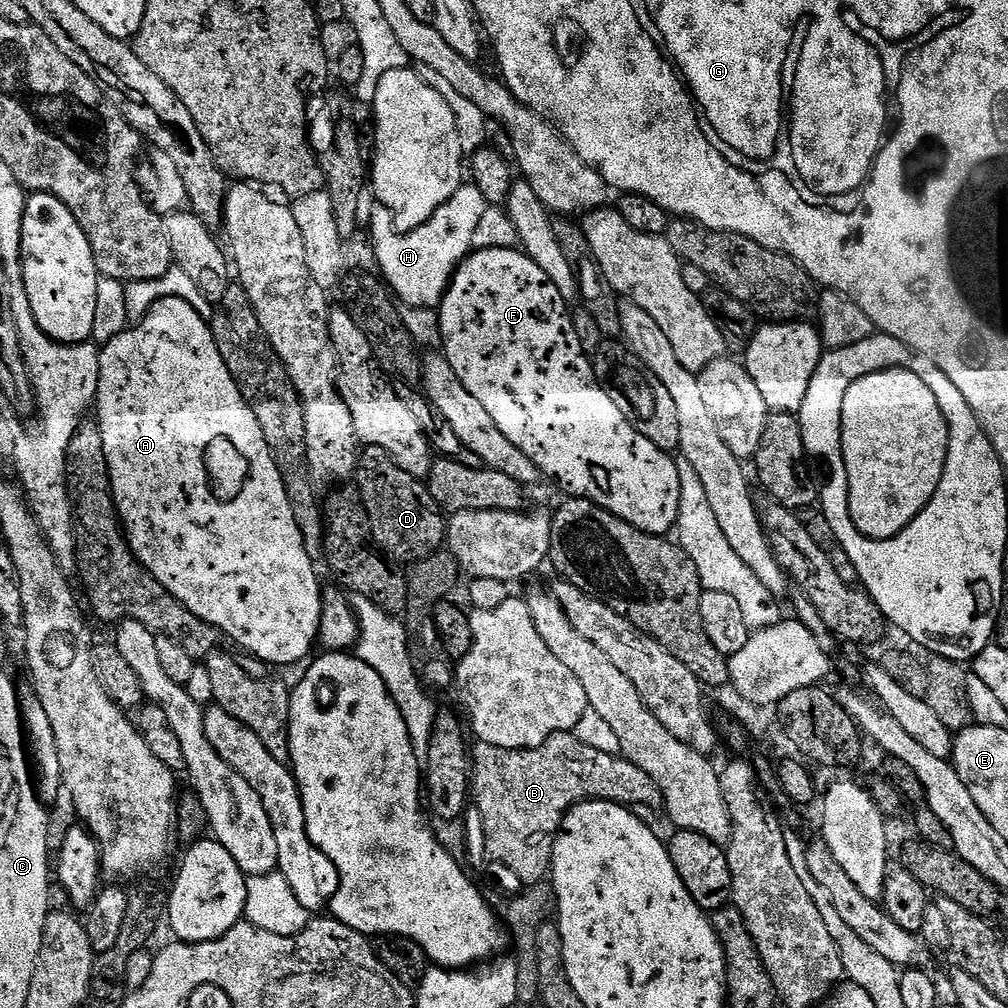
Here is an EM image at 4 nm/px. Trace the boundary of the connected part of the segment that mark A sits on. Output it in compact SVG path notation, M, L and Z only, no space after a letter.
M167 296L158 302L142 318L139 324L133 324L125 327L122 332L118 333L114 339L100 348L100 373L98 374L98 390L96 391L96 402L94 405L94 420L99 424L102 434L102 445L105 446L106 462L109 463L109 476L112 479L112 496L116 502L116 510L119 512L119 518L122 521L123 532L127 536L128 544L132 547L132 552L136 558L144 564L144 568L150 572L177 599L186 610L190 610L202 622L214 626L225 637L228 636L240 648L245 648L252 656L257 656L260 660L265 660L268 664L296 664L299 660L307 661L309 659L308 651L312 647L317 647L318 637L320 634L320 609L322 607L322 587L321 581L316 574L316 565L310 562L306 554L306 546L302 534L298 530L298 522L294 522L294 510L290 510L290 498L286 498L286 486L282 482L282 474L274 462L274 454L270 454L270 446L266 446L266 428L260 425L257 409L248 405L248 397L238 390L222 354L212 337L212 330L209 321L201 316L198 309L188 300L183 300L177 296Z

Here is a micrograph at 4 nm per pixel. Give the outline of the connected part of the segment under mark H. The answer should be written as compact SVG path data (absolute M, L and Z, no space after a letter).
M472 182L461 184L459 190L433 214L425 224L418 226L412 232L398 232L392 222L390 210L383 206L376 206L373 210L372 223L370 225L370 235L377 255L379 275L384 284L394 293L395 299L401 305L408 305L414 308L433 308L439 305L448 288L448 282L452 279L456 268L473 251L472 241L474 230L478 227L478 222L482 219L483 212L490 207L482 196L482 191Z

